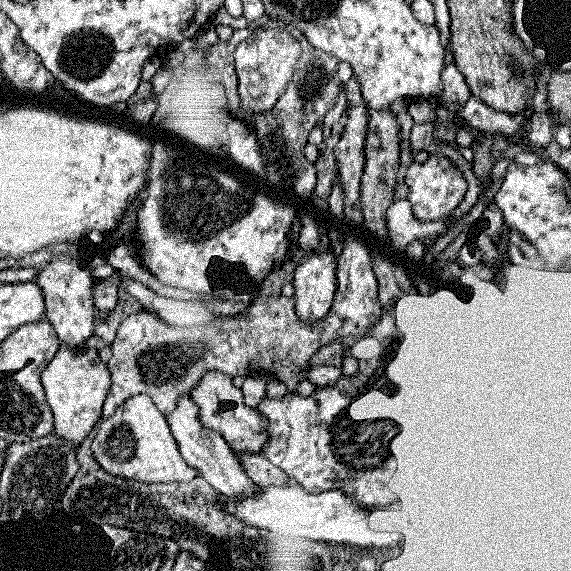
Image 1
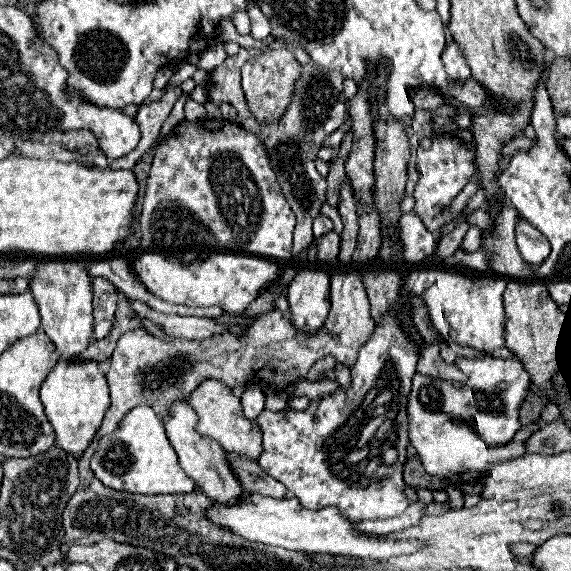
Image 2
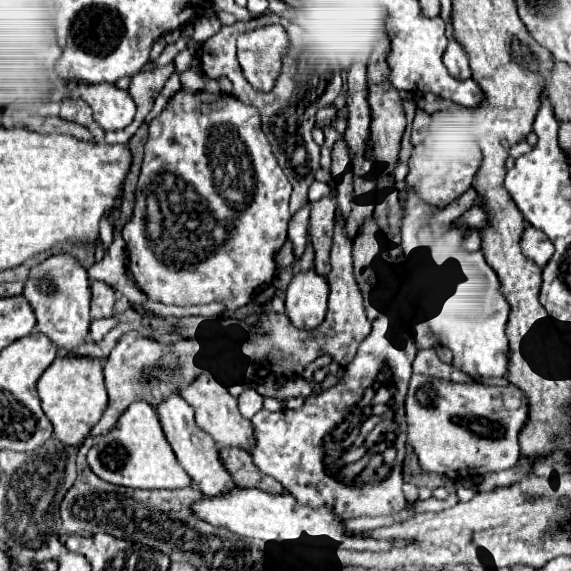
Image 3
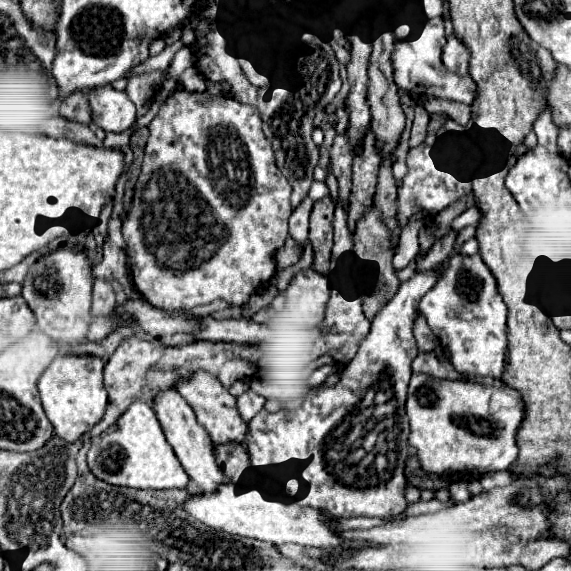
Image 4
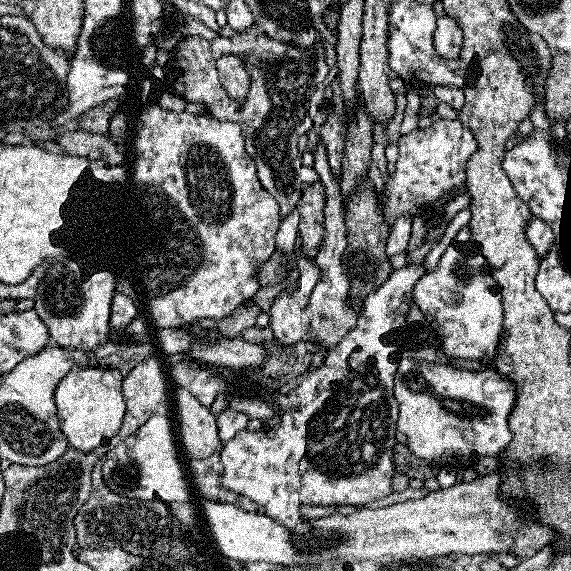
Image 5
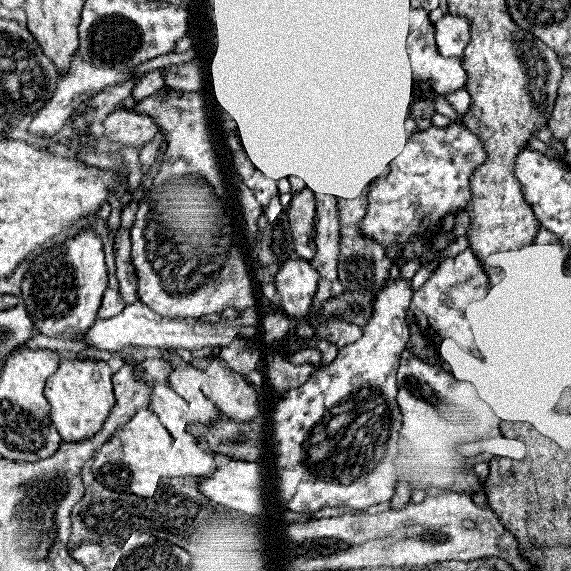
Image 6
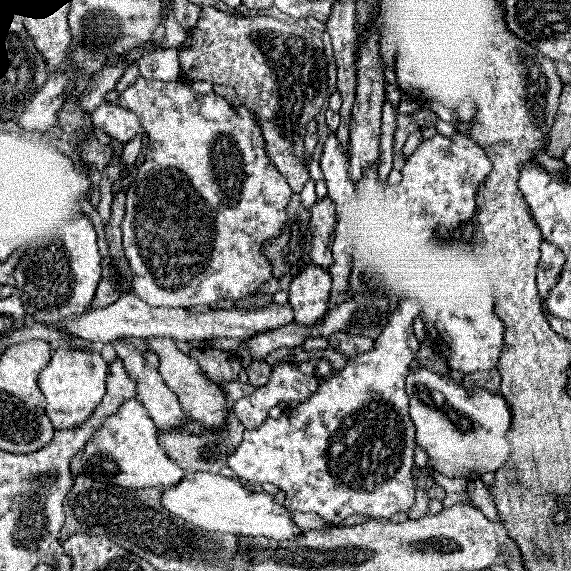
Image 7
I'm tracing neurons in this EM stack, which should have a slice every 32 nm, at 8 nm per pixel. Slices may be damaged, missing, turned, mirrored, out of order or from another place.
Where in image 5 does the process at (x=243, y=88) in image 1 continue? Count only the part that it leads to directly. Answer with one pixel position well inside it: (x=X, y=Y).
(x=233, y=73)

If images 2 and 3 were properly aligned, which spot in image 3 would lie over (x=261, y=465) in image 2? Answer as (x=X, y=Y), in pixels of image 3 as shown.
(x=258, y=463)

